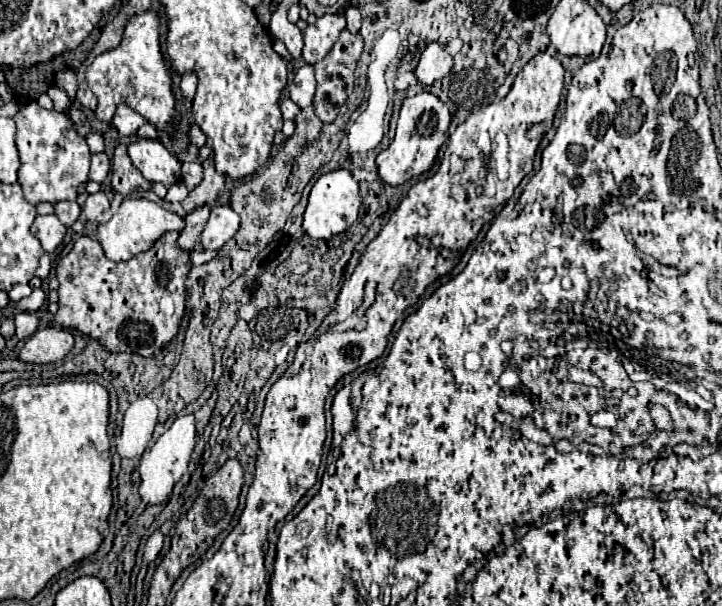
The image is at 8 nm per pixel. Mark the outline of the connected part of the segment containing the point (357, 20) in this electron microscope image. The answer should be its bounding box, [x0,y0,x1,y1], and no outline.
[346,6,362,34]

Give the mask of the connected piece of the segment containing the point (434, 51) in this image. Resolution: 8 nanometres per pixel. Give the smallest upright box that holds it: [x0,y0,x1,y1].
[414,42,452,86]

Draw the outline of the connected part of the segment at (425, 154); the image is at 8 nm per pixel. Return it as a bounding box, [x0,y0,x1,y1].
[376,92,450,186]

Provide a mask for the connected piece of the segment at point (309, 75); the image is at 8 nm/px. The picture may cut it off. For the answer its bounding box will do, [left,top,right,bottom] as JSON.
[288,64,316,108]

